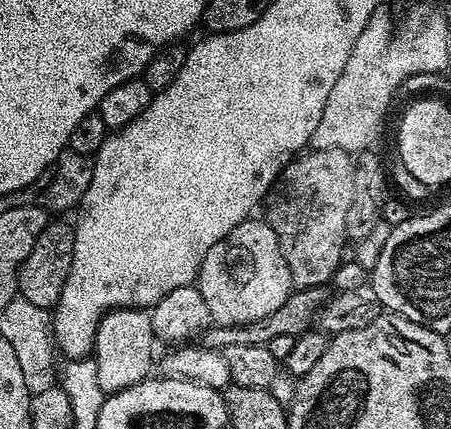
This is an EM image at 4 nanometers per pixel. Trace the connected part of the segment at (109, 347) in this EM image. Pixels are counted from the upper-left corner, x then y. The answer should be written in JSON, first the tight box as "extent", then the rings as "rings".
{"extent":[93,307,156,394],"rings":[[[120,307],[104,314],[96,329],[93,362],[97,369],[98,386],[104,394],[116,394],[133,387],[151,375],[154,366],[156,337],[151,315],[139,307]]]}

